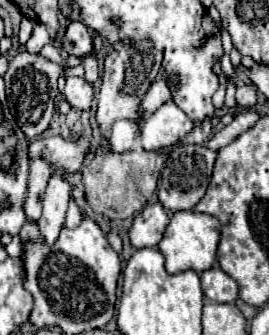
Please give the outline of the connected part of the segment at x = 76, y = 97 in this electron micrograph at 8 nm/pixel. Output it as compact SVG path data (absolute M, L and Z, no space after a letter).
M66 78L66 88L64 88L64 96L68 100L68 104L76 110L88 110L94 98L94 90L92 84L88 84L84 78Z

